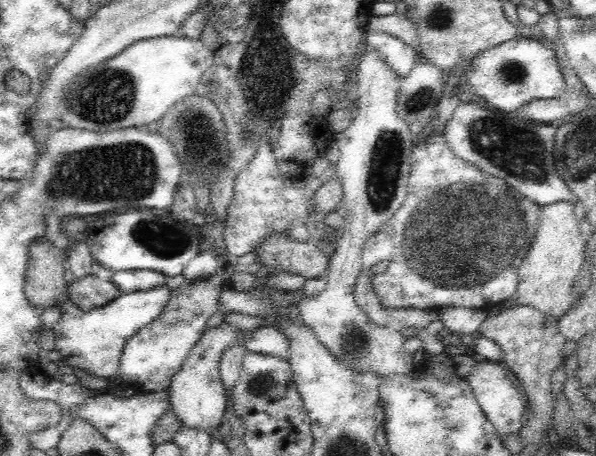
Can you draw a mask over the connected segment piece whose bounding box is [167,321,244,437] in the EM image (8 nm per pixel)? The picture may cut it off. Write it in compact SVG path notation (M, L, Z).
M226 321L208 329L194 345L182 363L181 369L172 377L170 386L167 388L169 401L172 411L176 413L182 426L202 430L215 436L214 431L222 424L228 405L228 393L220 378L219 364L224 350L232 346L239 335L242 339L244 333Z

